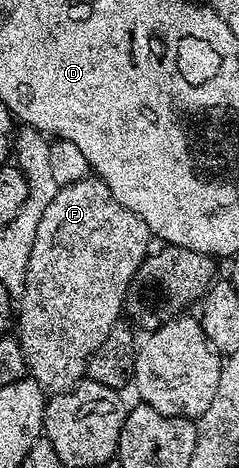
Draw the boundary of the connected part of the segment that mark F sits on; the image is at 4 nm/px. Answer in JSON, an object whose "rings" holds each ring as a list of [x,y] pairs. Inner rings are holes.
{"rings":[[[88,177],[68,187],[60,187],[59,192],[53,197],[53,201],[49,201],[49,205],[45,205],[45,213],[41,213],[41,217],[37,221],[37,233],[33,237],[33,253],[29,257],[29,269],[25,277],[25,293],[17,303],[17,327],[19,323],[17,338],[27,362],[30,378],[42,387],[48,396],[60,395],[73,389],[78,385],[79,380],[86,376],[89,357],[93,357],[93,352],[101,345],[101,341],[105,341],[109,329],[113,329],[115,322],[124,314],[127,291],[131,288],[131,279],[135,275],[135,270],[147,258],[149,254],[147,246],[150,243],[153,243],[153,236],[145,225],[145,221],[141,221],[141,217],[137,217],[137,213],[125,209],[125,205],[121,205],[113,197],[113,193],[109,193],[109,189],[98,177]]]}

